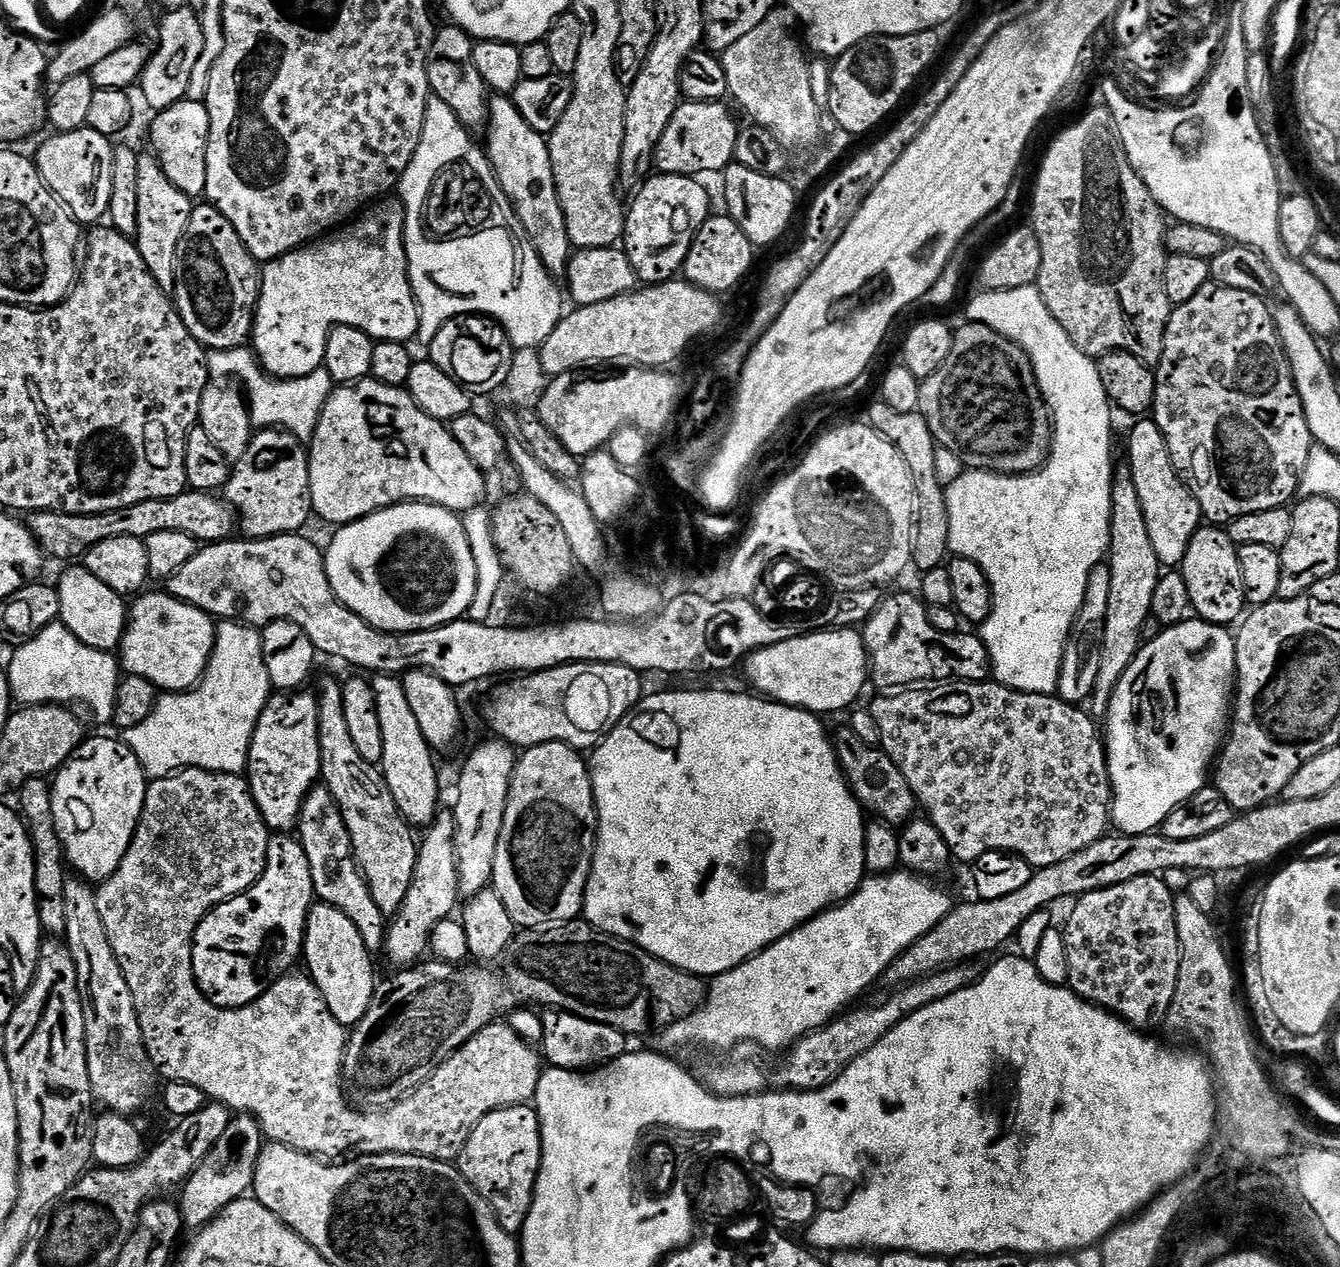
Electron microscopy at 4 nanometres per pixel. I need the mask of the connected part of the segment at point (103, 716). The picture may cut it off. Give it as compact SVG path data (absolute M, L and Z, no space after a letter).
M62 623L46 626L36 636L25 639L8 664L8 690L17 705L85 704L94 715L105 722L114 714L114 698L122 679L122 668L112 652L103 652L82 643Z

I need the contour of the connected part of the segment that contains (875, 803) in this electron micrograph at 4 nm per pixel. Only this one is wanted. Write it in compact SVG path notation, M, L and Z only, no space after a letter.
M850 726L838 729L836 736L834 732L834 747L840 771L865 813L872 815L873 812L877 821L893 826L903 826L917 815L916 795L914 790L910 790L910 782L906 782L906 774L902 774L900 767L884 753L883 748L862 742Z

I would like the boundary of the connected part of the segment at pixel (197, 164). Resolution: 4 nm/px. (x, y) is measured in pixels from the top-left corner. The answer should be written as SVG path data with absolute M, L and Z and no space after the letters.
M187 98L178 101L174 106L165 108L155 113L156 121L152 124L152 144L154 155L160 159L160 165L166 170L166 176L178 190L193 198L204 196L206 190L206 146L210 138L210 114L208 106L202 100L189 100Z

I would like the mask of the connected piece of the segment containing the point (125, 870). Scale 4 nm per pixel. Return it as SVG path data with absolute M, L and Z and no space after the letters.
M181 768L162 780L152 780L146 790L144 809L140 815L140 825L136 827L134 838L130 842L130 850L126 850L126 858L114 870L109 880L103 881L96 888L96 901L98 902L98 914L102 914L102 926L106 926L106 938L110 938L110 950L114 950L114 958L118 958L118 966L122 966L122 974L126 978L126 986L130 986L130 994L134 998L134 1010L138 1014L138 1026L142 1026L142 1038L146 1050L150 1054L150 1062L156 1068L157 1073L165 1081L177 1080L178 1082L190 1082L190 1086L198 1086L208 1095L209 1101L224 1104L236 1114L252 1116L260 1124L260 1131L273 1144L285 1144L294 1150L306 1153L307 1156L317 1158L340 1158L345 1154L363 1154L377 1156L378 1154L410 1154L422 1158L434 1158L435 1160L455 1161L460 1151L466 1146L474 1126L499 1108L512 1108L515 1104L528 1104L535 1101L540 1073L542 1071L542 1056L536 1052L529 1041L523 1040L507 1022L493 1022L488 1024L474 1038L470 1038L462 1047L453 1052L447 1060L438 1065L430 1079L424 1080L409 1096L396 1104L383 1110L361 1110L353 1106L344 1087L344 1051L348 1048L349 1033L345 1025L330 1014L330 1006L326 1006L326 998L314 986L314 982L307 975L289 974L281 976L272 984L253 1004L237 1006L235 1008L219 1008L204 997L204 992L196 985L194 970L192 969L192 940L196 937L198 926L204 920L207 912L217 908L221 900L229 900L231 896L245 892L251 884L264 872L266 866L266 850L268 849L268 837L270 829L268 823L262 818L258 806L252 797L252 787L248 785L243 775L235 772L211 772L201 768Z

